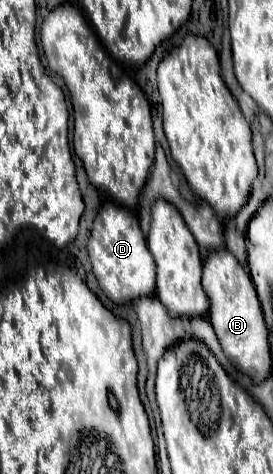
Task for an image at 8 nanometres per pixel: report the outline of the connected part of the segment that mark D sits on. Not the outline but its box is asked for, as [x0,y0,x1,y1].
[87,202,155,304]

